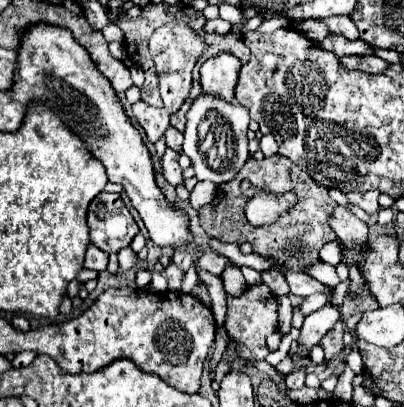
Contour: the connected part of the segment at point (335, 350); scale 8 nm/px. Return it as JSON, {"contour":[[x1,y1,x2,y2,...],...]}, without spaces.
{"contour":[[342,318,336,322,336,326,320,340,320,346,324,350,324,358,326,360,332,360,334,356,336,358,342,358,344,354,344,342,342,342,342,334,344,334,344,326,342,326]]}

